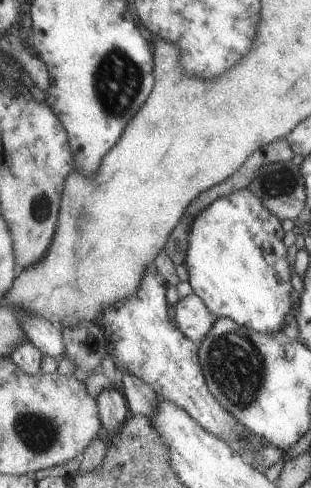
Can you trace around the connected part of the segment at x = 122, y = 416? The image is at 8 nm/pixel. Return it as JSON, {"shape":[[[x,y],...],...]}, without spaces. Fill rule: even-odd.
{"shape":[[[113,387],[104,388],[97,397],[104,431],[113,435],[122,424],[127,422],[131,411],[125,394]]]}

